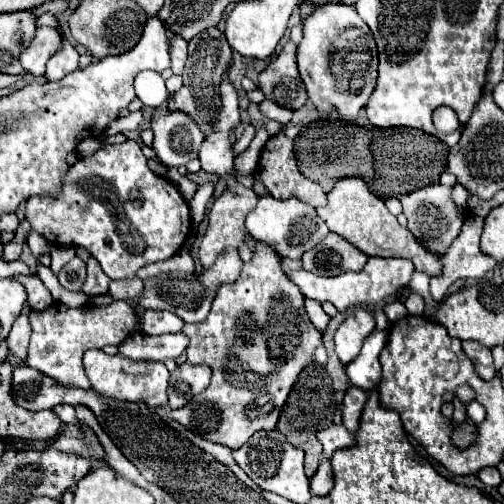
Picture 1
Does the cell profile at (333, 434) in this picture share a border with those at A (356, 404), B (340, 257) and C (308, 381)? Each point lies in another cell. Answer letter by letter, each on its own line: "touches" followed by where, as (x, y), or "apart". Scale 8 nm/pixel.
A: touches (347, 429)
B: apart
C: touches (317, 437)

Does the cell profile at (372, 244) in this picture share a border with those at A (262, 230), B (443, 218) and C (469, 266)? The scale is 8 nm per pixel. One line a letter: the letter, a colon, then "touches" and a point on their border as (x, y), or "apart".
A: touches (322, 219)
B: touches (420, 243)
C: touches (441, 269)

